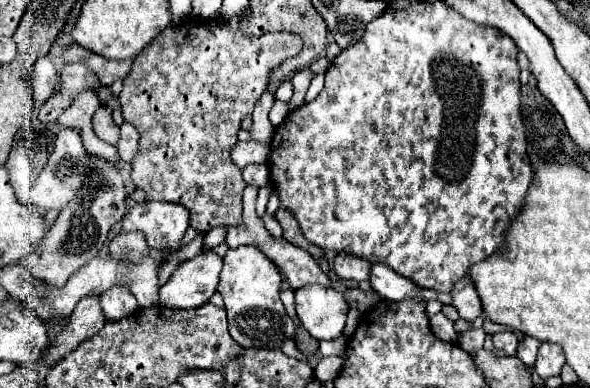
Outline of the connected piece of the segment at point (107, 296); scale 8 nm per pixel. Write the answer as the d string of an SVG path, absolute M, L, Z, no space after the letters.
M111 286L105 290L101 294L101 306L107 320L121 320L121 316L129 316L139 308L135 296L125 286Z

